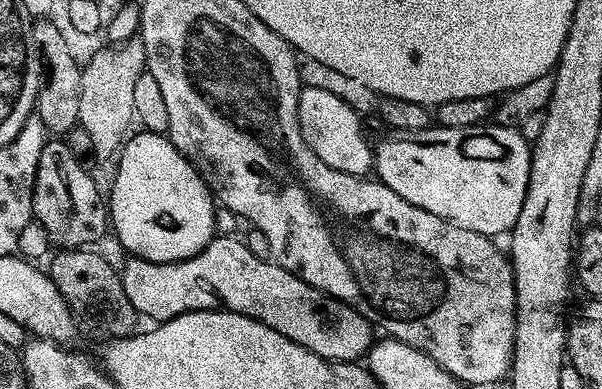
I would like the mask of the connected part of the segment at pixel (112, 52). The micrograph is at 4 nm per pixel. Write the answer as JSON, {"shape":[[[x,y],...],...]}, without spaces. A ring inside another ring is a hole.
{"shape":[[[133,39],[127,43],[119,45],[110,45],[98,50],[88,63],[81,68],[81,91],[79,99],[79,126],[88,133],[94,147],[94,156],[97,160],[111,159],[119,152],[127,133],[129,132],[128,125],[134,119],[135,102],[133,100],[133,86],[136,85],[136,80],[140,77],[140,73],[146,68],[146,54],[139,40]]]}

